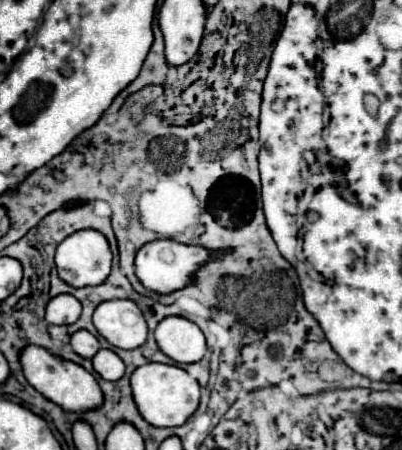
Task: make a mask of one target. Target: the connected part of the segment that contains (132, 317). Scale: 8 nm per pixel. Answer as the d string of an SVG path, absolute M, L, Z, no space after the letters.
M108 300L94 312L96 330L116 348L132 350L146 342L148 326L144 314L132 300Z

